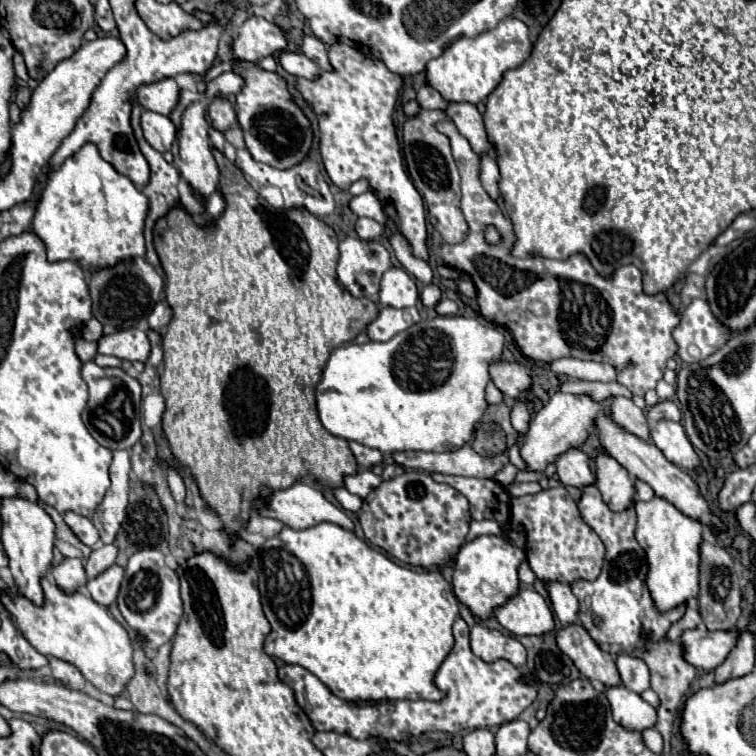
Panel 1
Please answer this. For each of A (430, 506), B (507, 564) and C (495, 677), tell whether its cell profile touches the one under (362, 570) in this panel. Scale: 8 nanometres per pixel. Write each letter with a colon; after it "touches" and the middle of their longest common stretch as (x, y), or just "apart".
A: touches (399, 562)
B: touches (453, 591)
C: touches (391, 699)

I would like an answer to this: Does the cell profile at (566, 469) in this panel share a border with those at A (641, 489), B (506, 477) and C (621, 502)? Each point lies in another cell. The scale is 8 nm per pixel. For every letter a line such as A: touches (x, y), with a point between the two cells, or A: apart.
A: apart
B: apart
C: touches (594, 470)

